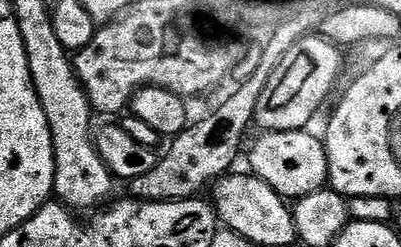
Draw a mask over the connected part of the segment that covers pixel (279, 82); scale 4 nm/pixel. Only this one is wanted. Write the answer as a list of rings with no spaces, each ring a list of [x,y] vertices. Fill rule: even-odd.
[[[319,34],[304,36],[290,48],[260,94],[254,121],[262,132],[301,132],[322,108],[342,70],[343,51]]]

